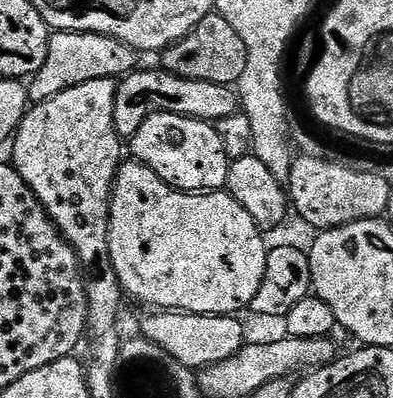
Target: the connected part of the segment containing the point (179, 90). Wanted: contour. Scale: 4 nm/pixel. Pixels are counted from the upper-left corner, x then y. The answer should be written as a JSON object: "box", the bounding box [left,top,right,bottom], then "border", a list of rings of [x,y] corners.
{"box":[113,71,241,139],"border":[[[162,71],[129,73],[118,82],[118,87],[113,119],[115,130],[123,139],[131,138],[137,131],[137,127],[141,127],[141,123],[145,123],[145,119],[151,113],[172,113],[214,123],[226,117],[232,117],[241,109],[236,90],[230,85],[201,83],[197,79],[181,79],[177,75]]]}

